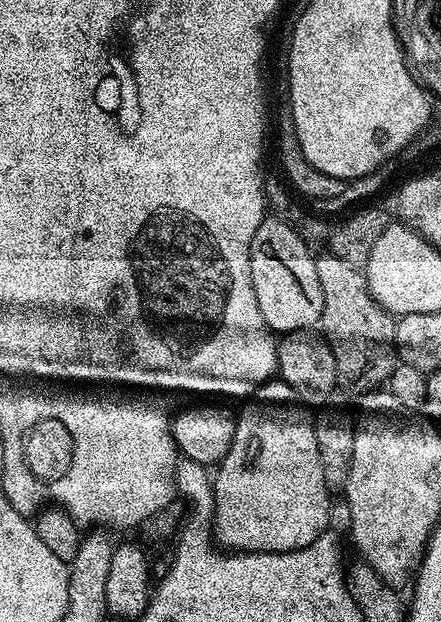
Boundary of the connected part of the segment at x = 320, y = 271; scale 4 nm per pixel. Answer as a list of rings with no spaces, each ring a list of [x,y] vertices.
[[[333,254],[319,255],[316,259],[316,274],[320,277],[320,290],[324,294],[324,310],[320,321],[321,335],[330,343],[332,354],[336,358],[338,383],[344,389],[351,388],[357,394],[365,394],[371,390],[378,390],[389,381],[394,373],[396,353],[394,345],[395,317],[385,312],[372,298],[368,290],[366,273],[357,264],[344,262],[344,258],[336,258]]]

